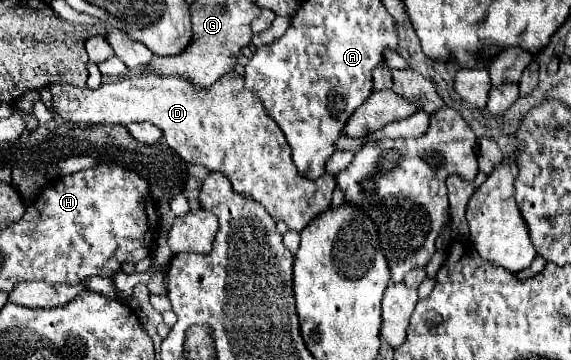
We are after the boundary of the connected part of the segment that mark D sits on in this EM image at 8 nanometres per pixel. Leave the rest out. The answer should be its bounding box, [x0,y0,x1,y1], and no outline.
[52,71,334,231]

